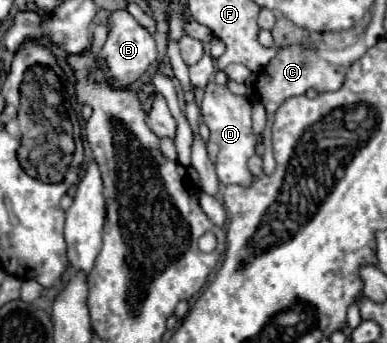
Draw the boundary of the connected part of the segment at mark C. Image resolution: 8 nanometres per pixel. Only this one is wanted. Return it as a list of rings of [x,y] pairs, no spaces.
[[[290,46],[290,48],[282,48],[278,52],[276,58],[272,58],[268,62],[268,66],[264,66],[264,70],[258,74],[258,80],[254,84],[256,92],[260,94],[262,104],[266,106],[268,112],[268,126],[264,132],[264,146],[266,146],[266,154],[264,154],[264,172],[274,172],[276,168],[276,160],[272,154],[272,138],[270,138],[270,128],[272,128],[272,120],[276,110],[282,106],[284,100],[288,100],[290,96],[300,96],[304,94],[308,88],[314,88],[318,92],[330,92],[330,90],[338,90],[344,82],[346,76],[346,68],[344,66],[336,66],[330,64],[322,58],[318,58],[312,50],[302,50],[300,46]]]

